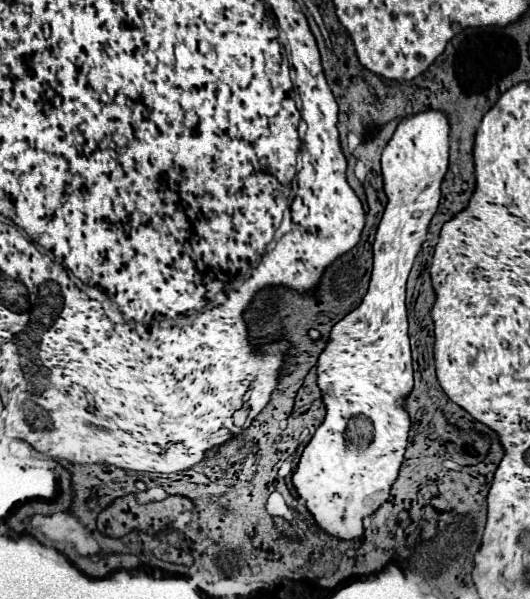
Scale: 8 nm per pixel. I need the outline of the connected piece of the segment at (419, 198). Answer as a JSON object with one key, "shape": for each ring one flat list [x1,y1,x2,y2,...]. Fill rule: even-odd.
{"shape":[[428,109,398,123,382,153,382,177,388,205,376,231,374,271,368,293,360,307,334,325,330,341,318,359,318,387,326,405,326,417,306,445,292,481,316,523,326,533,340,539,356,539,362,535,362,519,372,515,388,499,390,487,404,461,410,417,404,407,398,407,398,401,404,401,414,387,406,315,406,279,422,243,426,241,430,219,438,209,440,183,448,169,448,137,450,119,444,111]]}

